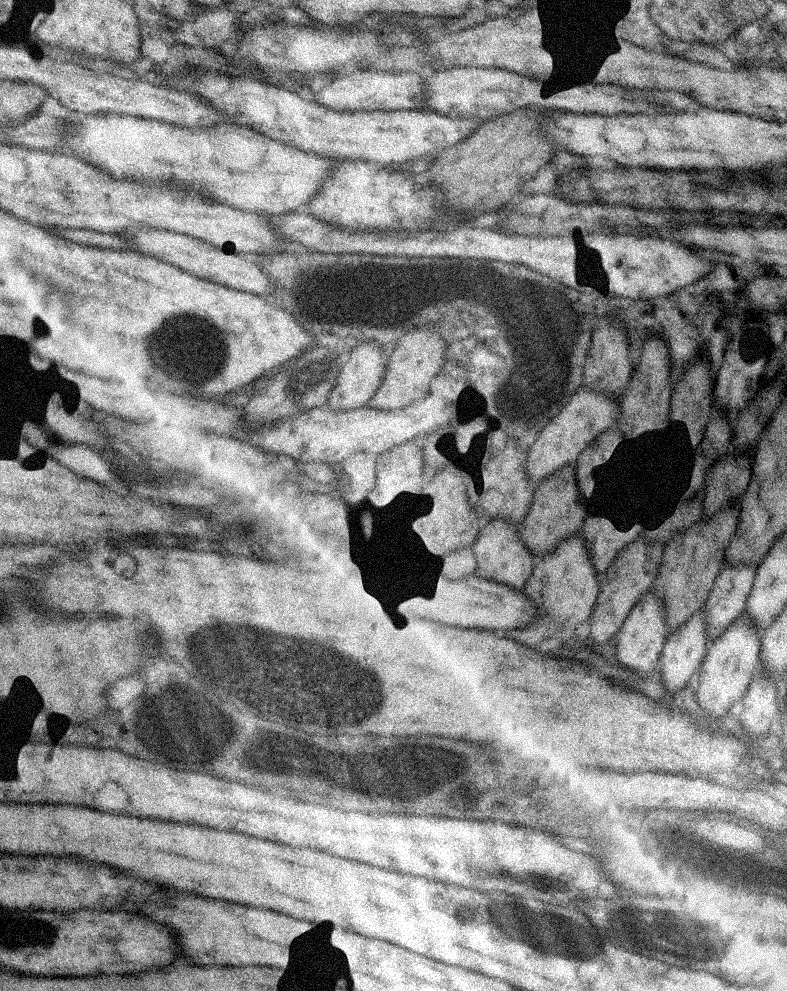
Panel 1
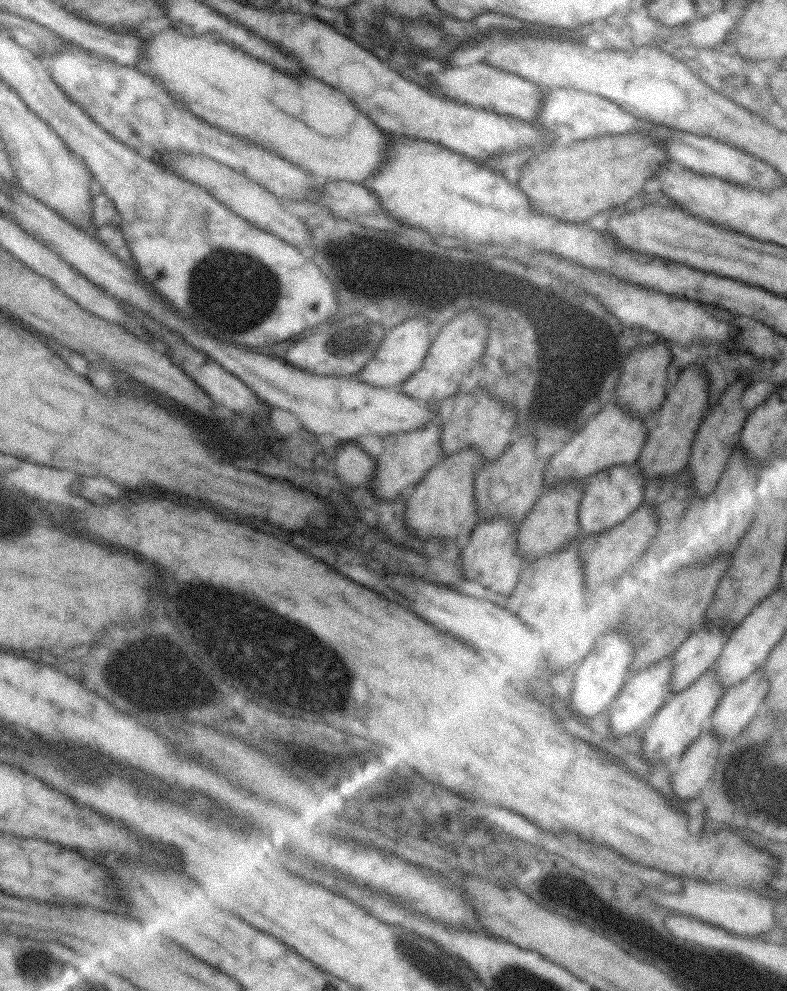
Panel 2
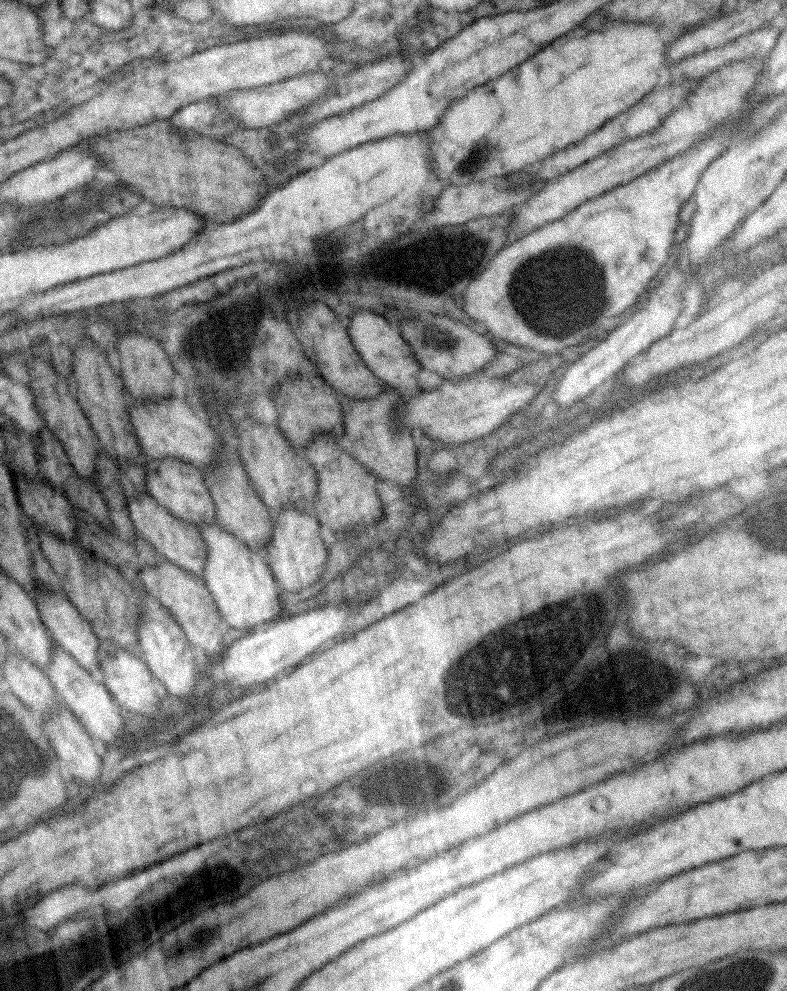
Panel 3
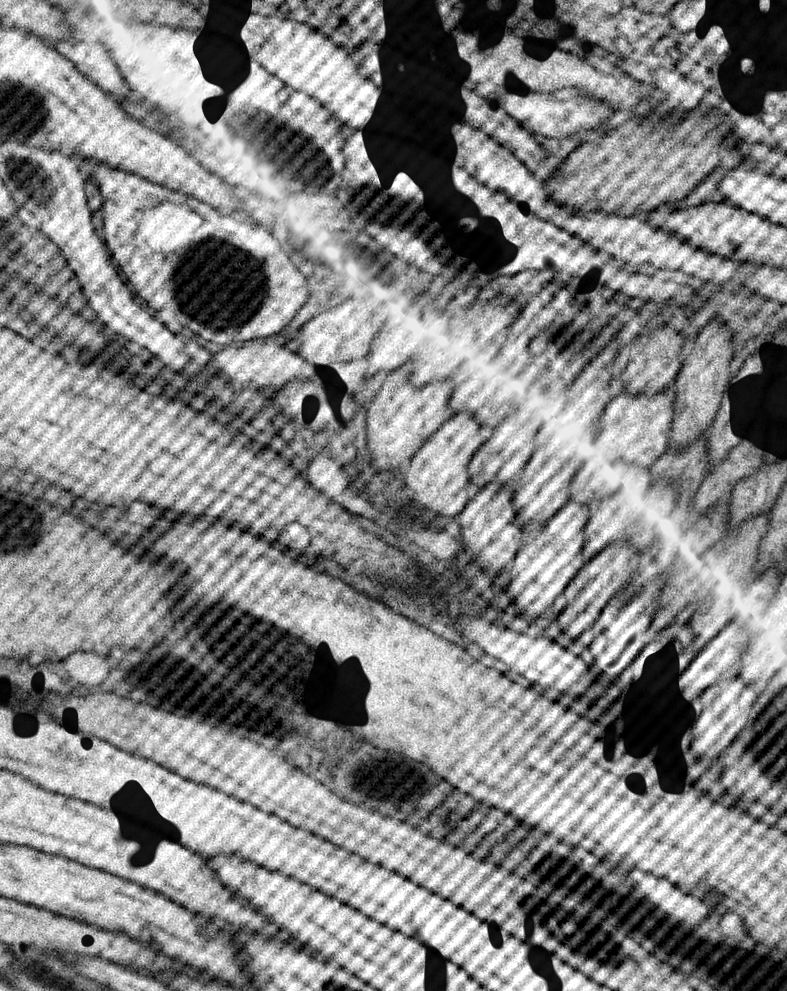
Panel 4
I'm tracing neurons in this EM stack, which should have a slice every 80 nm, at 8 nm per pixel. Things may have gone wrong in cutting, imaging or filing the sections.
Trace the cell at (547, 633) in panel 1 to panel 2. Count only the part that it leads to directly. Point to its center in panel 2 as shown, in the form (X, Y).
(546, 598)

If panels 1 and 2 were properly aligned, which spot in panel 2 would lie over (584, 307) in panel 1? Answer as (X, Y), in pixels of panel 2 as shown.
(626, 346)

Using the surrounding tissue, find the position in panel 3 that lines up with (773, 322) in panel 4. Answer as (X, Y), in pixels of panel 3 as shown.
(20, 315)

